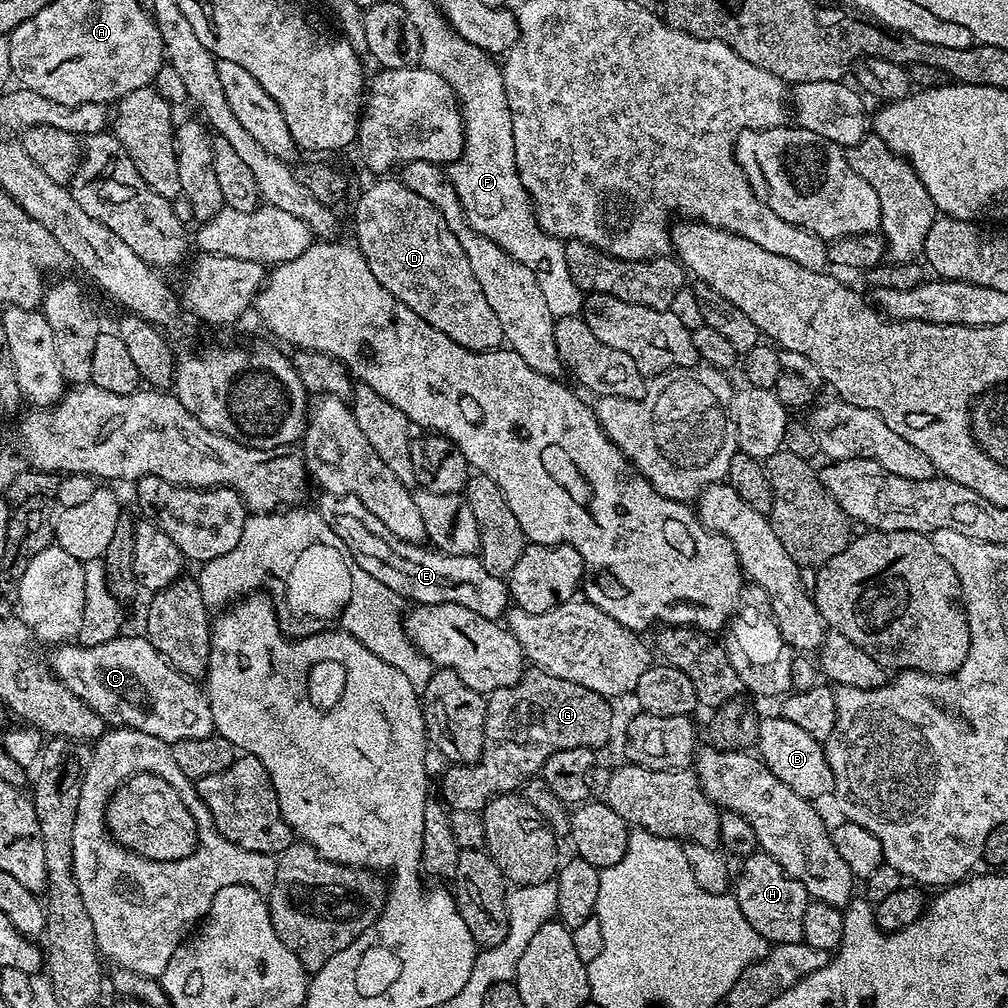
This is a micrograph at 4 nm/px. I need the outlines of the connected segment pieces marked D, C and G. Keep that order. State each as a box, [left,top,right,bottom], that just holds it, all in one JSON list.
[[354,178,505,352],[55,634,213,745],[442,667,612,811]]

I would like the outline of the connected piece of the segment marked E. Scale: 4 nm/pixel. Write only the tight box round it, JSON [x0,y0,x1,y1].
[318,495,510,621]

